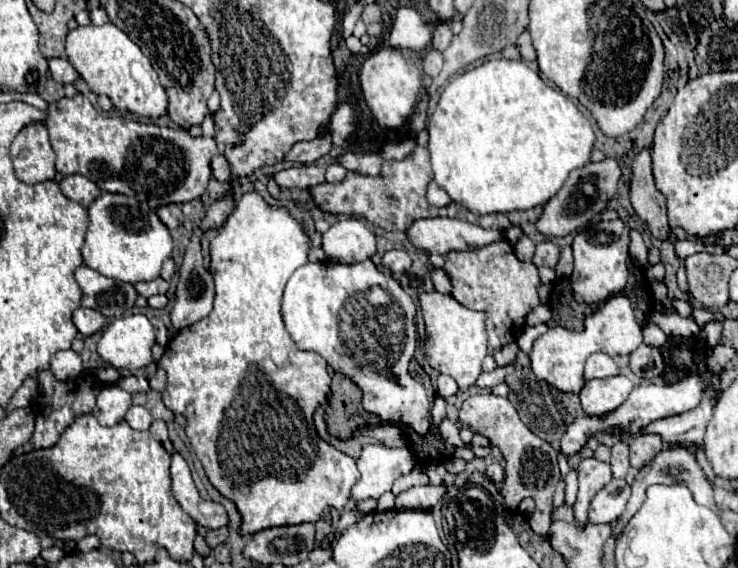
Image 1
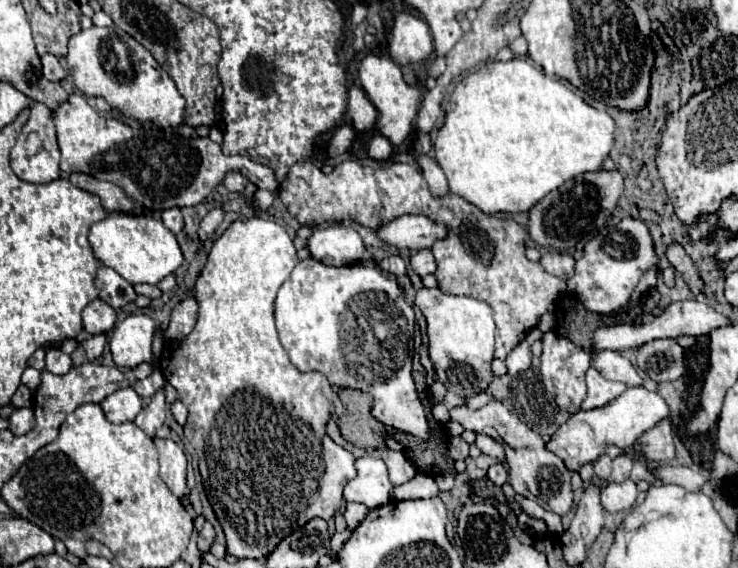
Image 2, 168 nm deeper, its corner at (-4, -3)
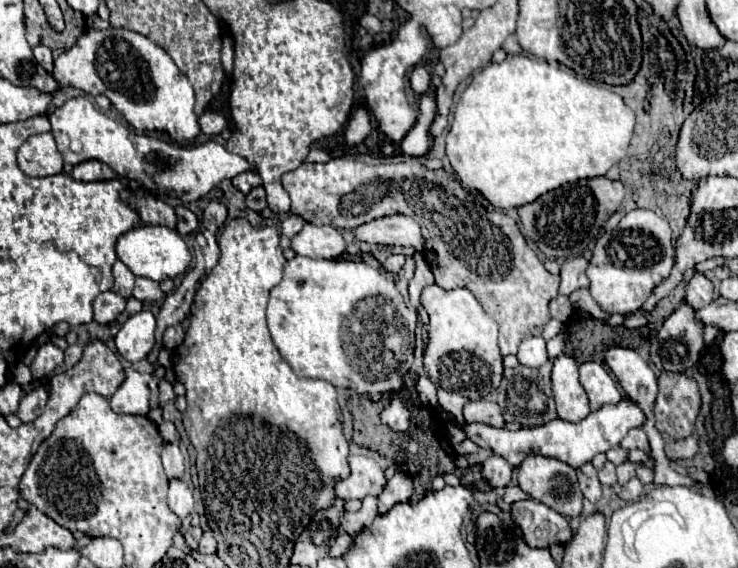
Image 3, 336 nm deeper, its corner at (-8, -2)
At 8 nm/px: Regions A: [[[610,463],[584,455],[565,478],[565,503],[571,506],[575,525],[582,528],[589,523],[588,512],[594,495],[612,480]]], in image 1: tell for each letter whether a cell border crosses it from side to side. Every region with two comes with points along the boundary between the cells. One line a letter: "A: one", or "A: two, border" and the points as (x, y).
A: two, border (576, 468), (578, 487), (576, 498), (571, 506)

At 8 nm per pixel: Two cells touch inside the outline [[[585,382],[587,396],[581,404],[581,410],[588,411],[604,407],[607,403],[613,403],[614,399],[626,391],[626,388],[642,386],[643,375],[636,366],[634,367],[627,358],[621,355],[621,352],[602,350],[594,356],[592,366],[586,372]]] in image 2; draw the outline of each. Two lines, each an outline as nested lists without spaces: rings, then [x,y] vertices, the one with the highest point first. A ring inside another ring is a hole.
[[[602,350],[594,356],[591,368],[609,381],[625,383],[627,388],[642,386],[643,375],[621,352]]]
[[[588,368],[585,375],[587,386],[587,396],[581,404],[581,410],[594,410],[598,407],[604,407],[607,403],[613,403],[619,395],[626,391],[626,384],[616,381],[609,381],[596,371]]]

